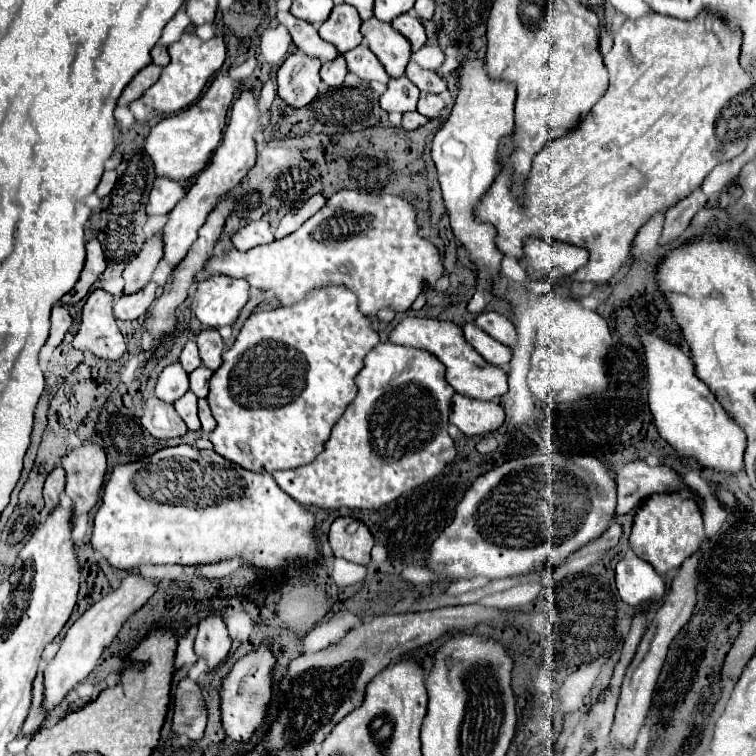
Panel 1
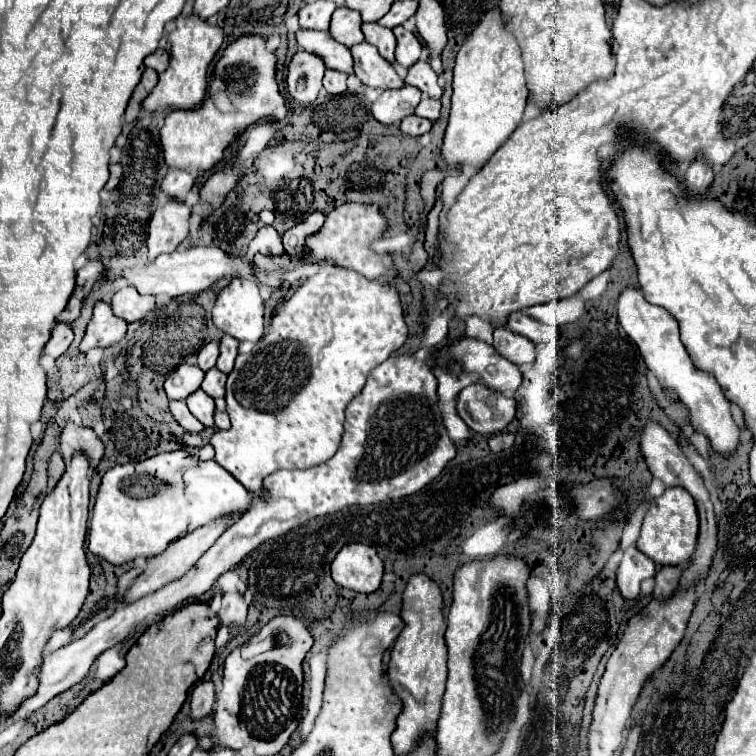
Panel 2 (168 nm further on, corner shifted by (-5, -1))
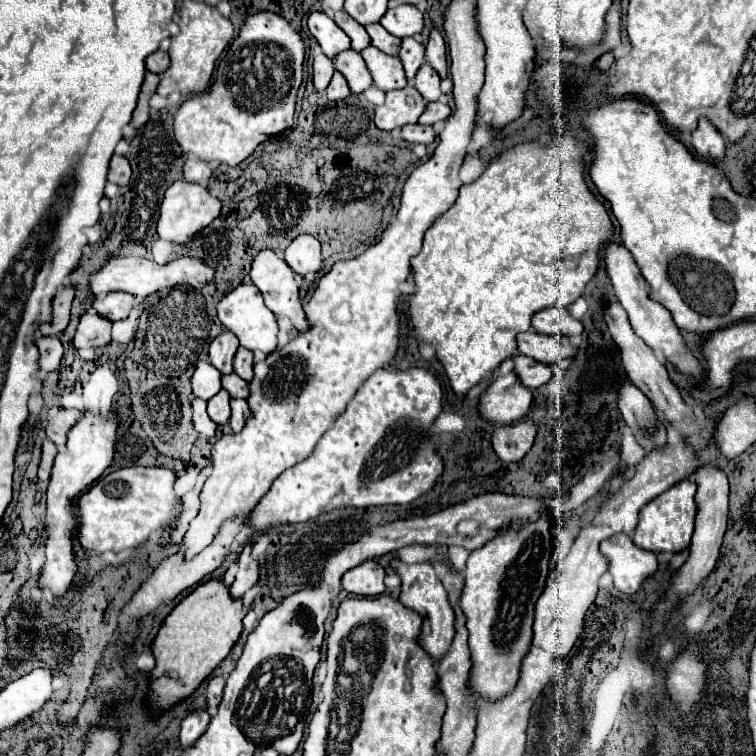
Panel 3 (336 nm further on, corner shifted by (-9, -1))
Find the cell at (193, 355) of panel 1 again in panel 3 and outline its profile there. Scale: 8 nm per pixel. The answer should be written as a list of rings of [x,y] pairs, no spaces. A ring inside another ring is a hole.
[[[233,332],[219,334],[209,346],[209,360],[211,360],[211,364],[221,374],[233,372],[233,356],[235,356],[237,348],[239,348],[239,340],[237,340],[237,336],[233,336]]]

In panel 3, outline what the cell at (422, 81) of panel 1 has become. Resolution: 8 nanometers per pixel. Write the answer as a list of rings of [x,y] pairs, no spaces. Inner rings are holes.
[[[423,62],[421,64],[421,68],[419,68],[419,72],[417,72],[417,76],[413,78],[413,82],[411,82],[417,90],[419,90],[419,94],[427,100],[427,102],[433,102],[433,100],[439,100],[439,96],[441,96],[441,78],[439,78],[439,74],[433,70],[433,66],[429,66],[427,62]]]

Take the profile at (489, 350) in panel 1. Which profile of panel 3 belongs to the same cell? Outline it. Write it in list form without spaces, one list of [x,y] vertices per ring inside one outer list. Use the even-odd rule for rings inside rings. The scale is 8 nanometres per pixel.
[[[533,330],[517,334],[517,350],[535,362],[545,364],[555,364],[557,360],[571,358],[577,352],[567,336],[541,336]]]

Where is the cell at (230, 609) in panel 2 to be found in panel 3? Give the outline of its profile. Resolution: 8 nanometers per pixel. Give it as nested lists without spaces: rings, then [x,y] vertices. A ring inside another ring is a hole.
[[[249,544],[243,548],[239,556],[239,570],[233,586],[229,588],[231,598],[243,598],[243,594],[255,586],[257,578],[259,578],[259,562],[251,560],[251,544]]]

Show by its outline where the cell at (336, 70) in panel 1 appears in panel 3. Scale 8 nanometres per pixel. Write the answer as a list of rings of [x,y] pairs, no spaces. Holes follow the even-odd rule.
[[[339,72],[333,74],[333,80],[331,80],[331,84],[327,86],[325,92],[327,92],[329,100],[343,100],[343,98],[347,98],[351,94],[349,84],[345,82],[345,76],[341,76]]]

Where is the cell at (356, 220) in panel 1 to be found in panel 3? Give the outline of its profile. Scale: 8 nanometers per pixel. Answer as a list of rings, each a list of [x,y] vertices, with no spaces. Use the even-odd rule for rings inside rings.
[[[181,256],[173,262],[167,264],[157,264],[153,260],[145,260],[145,258],[111,258],[97,274],[91,276],[89,280],[89,288],[91,294],[101,296],[113,290],[121,290],[121,292],[129,292],[137,298],[145,298],[151,296],[159,290],[165,288],[175,288],[175,286],[191,286],[191,288],[203,288],[205,284],[209,284],[215,276],[215,268],[211,268],[209,264],[205,264],[201,258],[195,256]]]

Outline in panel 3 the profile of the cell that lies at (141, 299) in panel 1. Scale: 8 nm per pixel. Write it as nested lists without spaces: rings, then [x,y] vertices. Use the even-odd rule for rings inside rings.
[[[109,292],[103,296],[97,296],[97,300],[93,302],[93,308],[109,318],[111,322],[115,320],[125,320],[129,316],[129,312],[133,310],[135,304],[135,296],[127,294],[127,292]]]

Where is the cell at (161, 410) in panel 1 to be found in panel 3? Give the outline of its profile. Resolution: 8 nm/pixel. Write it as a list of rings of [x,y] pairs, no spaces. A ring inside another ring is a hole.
[[[195,398],[195,400],[191,402],[191,408],[193,408],[193,426],[195,426],[195,430],[197,430],[201,436],[213,438],[213,436],[215,436],[215,430],[217,430],[217,424],[207,416],[205,406],[207,406],[205,400],[197,400],[197,398]]]

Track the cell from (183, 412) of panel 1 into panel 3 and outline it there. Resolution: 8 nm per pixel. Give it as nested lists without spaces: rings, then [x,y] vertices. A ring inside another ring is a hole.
[[[219,390],[209,402],[207,402],[207,414],[215,424],[225,424],[231,416],[229,408],[229,394],[225,390]]]

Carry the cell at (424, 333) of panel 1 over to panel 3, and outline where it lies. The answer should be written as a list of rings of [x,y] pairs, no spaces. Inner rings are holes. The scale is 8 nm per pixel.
[[[515,354],[511,360],[513,360],[513,374],[529,390],[543,386],[551,378],[551,370],[547,364],[533,362],[533,358],[523,354]]]

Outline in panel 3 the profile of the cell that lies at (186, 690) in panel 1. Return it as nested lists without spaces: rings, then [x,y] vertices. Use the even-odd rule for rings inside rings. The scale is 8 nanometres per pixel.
[[[213,676],[207,684],[207,712],[213,716],[219,702],[221,702],[221,694],[223,694],[223,686],[225,686],[225,680],[221,676]]]

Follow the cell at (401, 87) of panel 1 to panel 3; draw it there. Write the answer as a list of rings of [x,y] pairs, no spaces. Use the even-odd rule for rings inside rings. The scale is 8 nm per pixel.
[[[409,84],[401,90],[387,92],[385,104],[375,108],[375,126],[379,130],[391,132],[393,128],[401,128],[405,124],[415,124],[417,118],[425,110],[425,100],[421,94]]]

